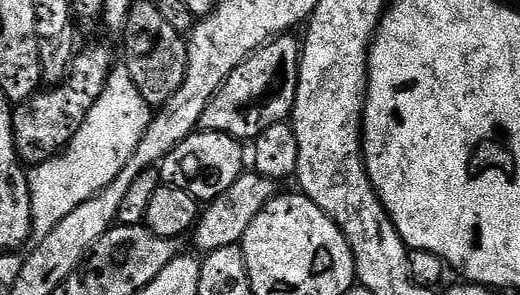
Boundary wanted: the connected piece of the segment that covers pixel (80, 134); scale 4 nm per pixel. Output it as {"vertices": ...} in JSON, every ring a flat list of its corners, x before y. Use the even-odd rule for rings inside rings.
{"vertices":[[123,64,114,65,110,69,99,100,95,100,91,112,87,112,83,124,74,132,72,140,65,147,59,160,42,162,40,166,28,171,33,230,38,239,46,238,63,220,63,216,71,216,71,212,75,212,75,208,79,208,79,204,97,197,99,191,107,188,107,184,111,184,111,180,115,180,115,176,119,176,119,172,123,172,127,160,131,160,135,148,139,148,139,140,143,140,143,136,147,132,150,117,151,108,147,104,147,100,143,100,139,88,131,80,129,69]]}

